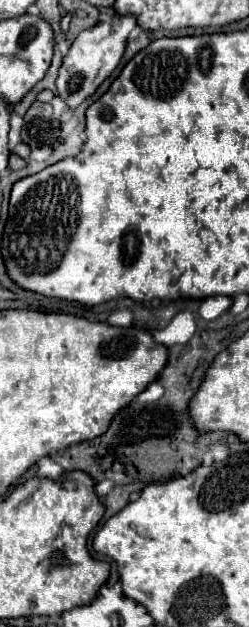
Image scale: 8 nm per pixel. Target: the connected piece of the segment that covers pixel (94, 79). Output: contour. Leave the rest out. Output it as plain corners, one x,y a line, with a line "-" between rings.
115,16
113,22
101,22
101,24
93,26
91,30
83,30
75,38
67,56
63,58
63,64
59,68
59,78
57,78
57,94
61,100
65,100
67,108
77,108
119,66
119,60
125,52
127,36
135,26
137,26
137,22
133,16
123,16
123,18

